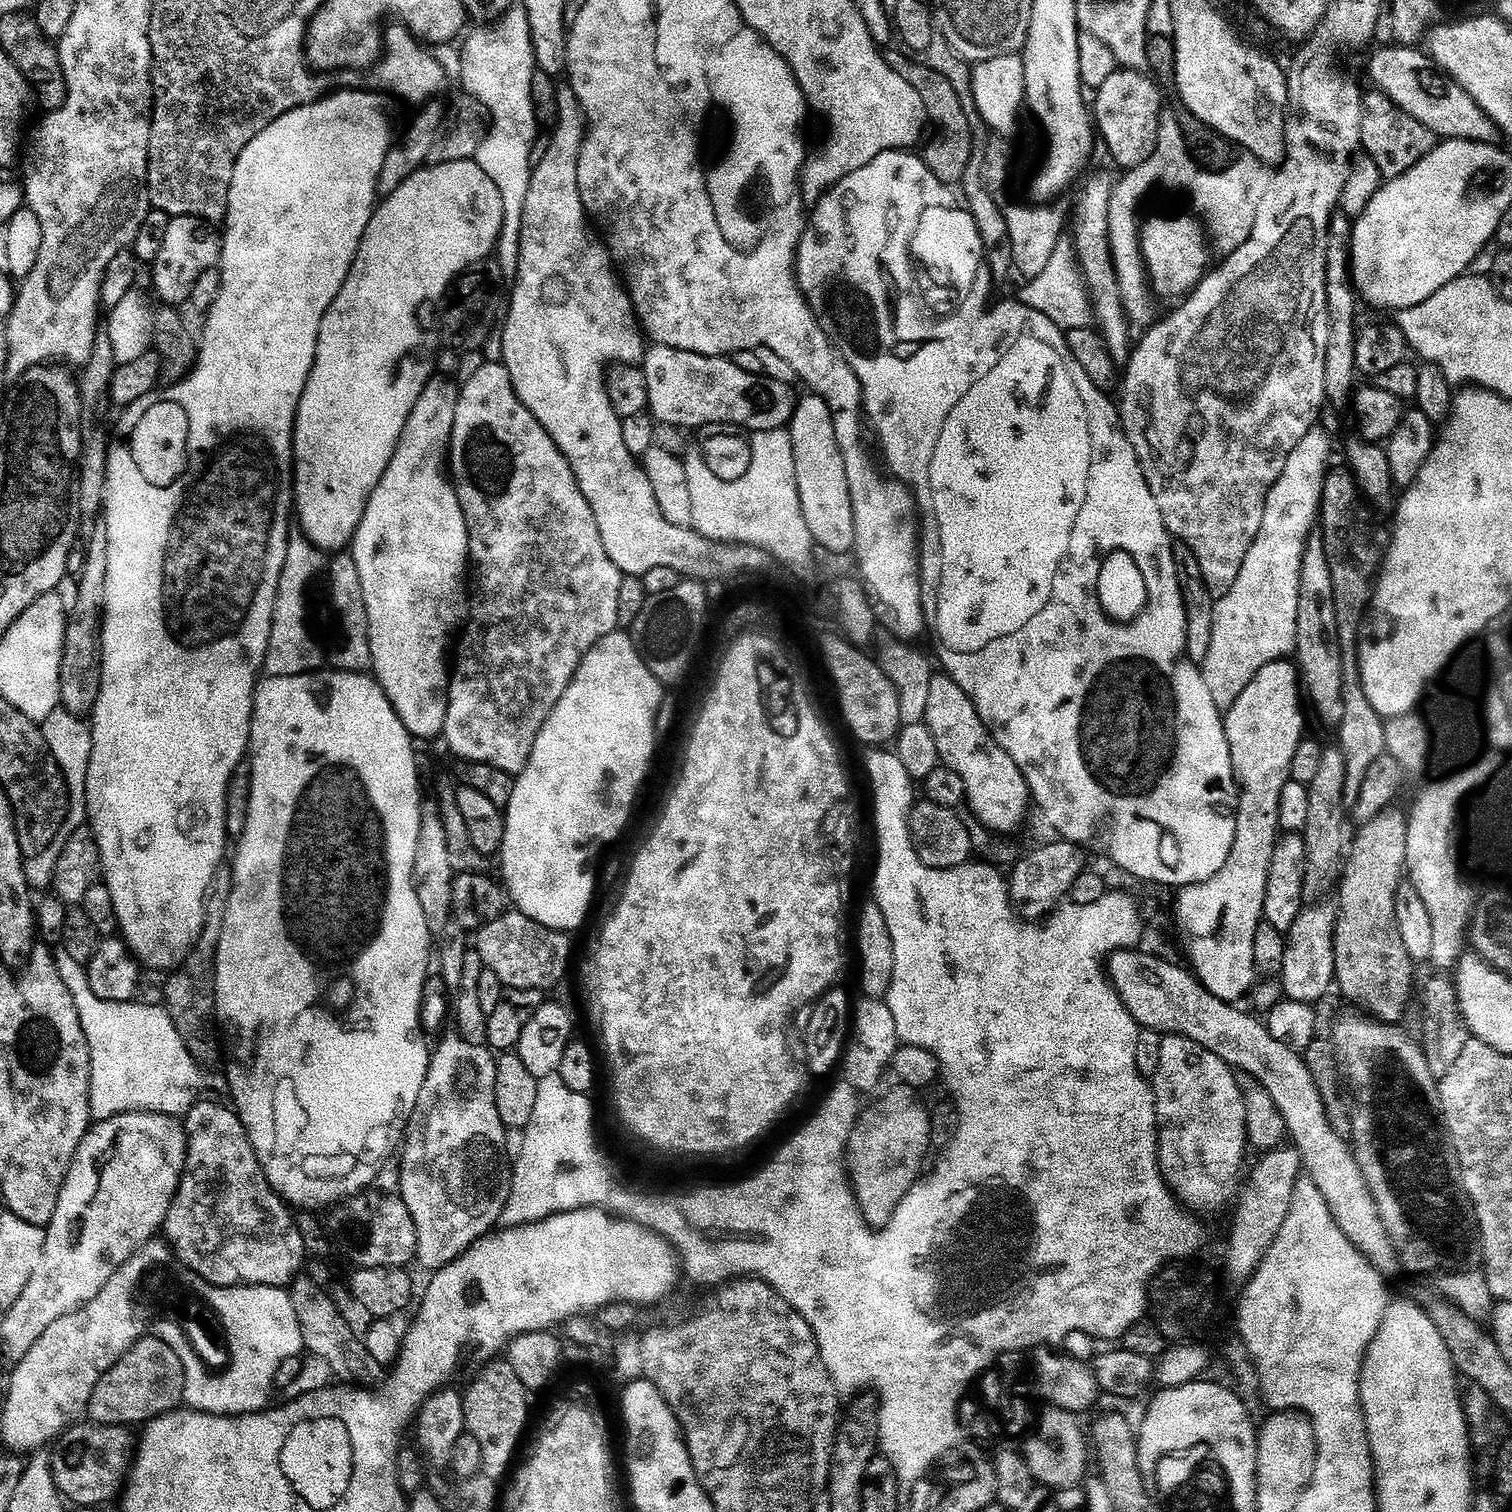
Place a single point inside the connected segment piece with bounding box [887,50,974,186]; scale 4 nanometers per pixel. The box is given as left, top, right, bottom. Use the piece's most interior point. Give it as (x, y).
(950, 155)

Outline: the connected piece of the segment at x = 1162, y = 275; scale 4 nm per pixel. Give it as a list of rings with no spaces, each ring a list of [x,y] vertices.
[[[1156,216],[1142,224],[1140,246],[1147,271],[1153,281],[1156,279],[1170,295],[1179,298],[1187,297],[1206,275],[1206,240],[1201,225],[1196,224],[1188,216]]]

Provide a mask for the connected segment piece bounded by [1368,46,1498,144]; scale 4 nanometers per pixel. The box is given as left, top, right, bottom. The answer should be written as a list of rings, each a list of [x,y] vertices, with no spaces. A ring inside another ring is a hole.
[[[1384,46],[1372,60],[1368,72],[1377,89],[1391,100],[1410,118],[1422,122],[1437,138],[1444,140],[1473,140],[1476,144],[1496,144],[1498,129],[1496,123],[1484,113],[1482,106],[1458,86],[1445,72],[1436,67],[1431,55],[1424,56],[1415,47],[1393,48]]]

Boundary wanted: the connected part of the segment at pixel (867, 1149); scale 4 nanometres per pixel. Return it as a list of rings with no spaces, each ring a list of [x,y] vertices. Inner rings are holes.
[[[896,1086],[893,1092],[886,1093],[877,1104],[869,1108],[867,1105],[861,1111],[848,1139],[846,1171],[852,1181],[852,1193],[856,1195],[856,1205],[860,1207],[864,1221],[873,1230],[885,1228],[892,1221],[898,1206],[925,1171],[924,1159],[932,1148],[932,1117],[929,1109],[924,1109],[923,1102],[916,1096],[919,1096],[917,1089]]]

